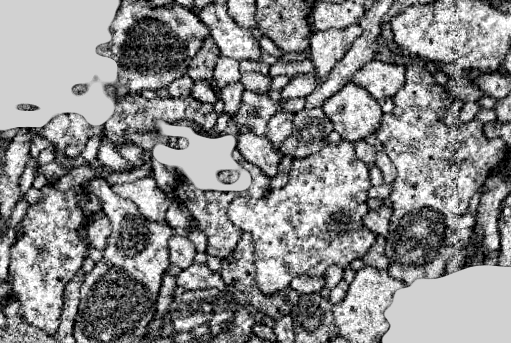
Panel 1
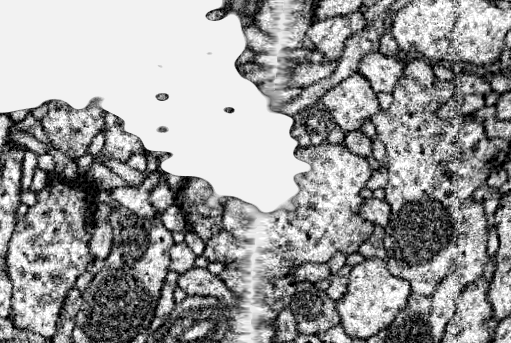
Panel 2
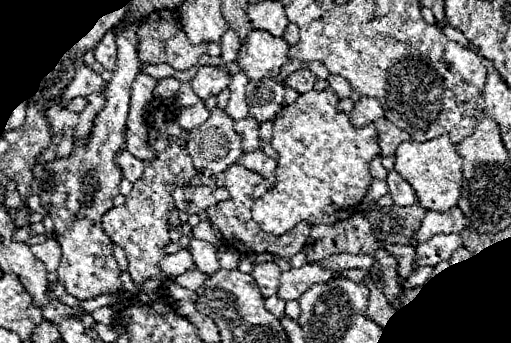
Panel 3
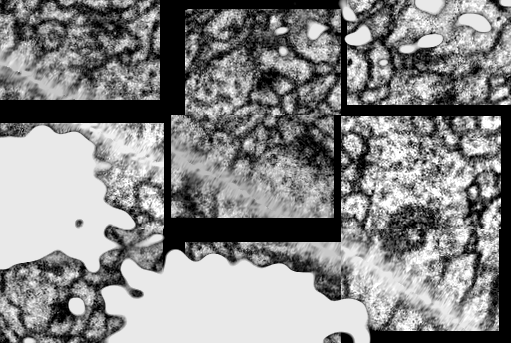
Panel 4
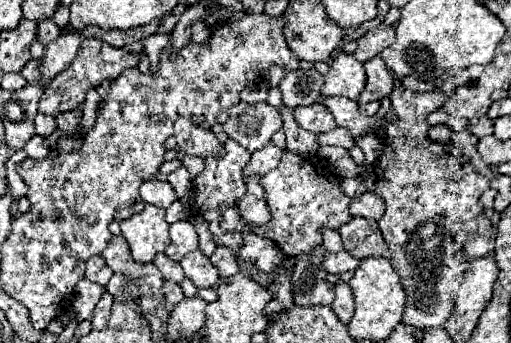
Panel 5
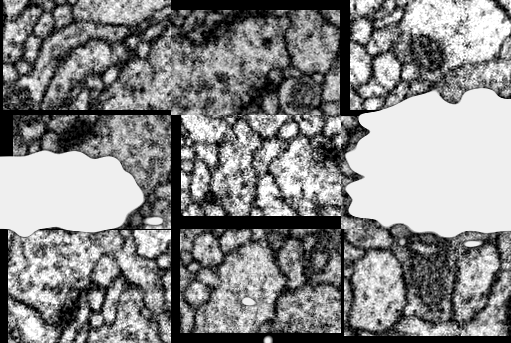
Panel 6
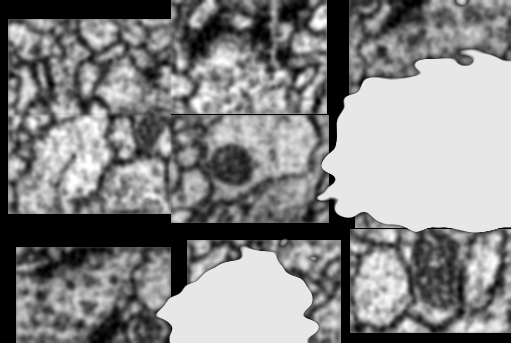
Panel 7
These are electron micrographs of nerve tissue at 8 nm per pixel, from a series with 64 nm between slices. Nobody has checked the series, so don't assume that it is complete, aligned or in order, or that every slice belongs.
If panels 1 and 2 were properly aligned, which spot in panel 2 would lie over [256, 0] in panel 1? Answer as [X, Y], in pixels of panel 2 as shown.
[257, 6]

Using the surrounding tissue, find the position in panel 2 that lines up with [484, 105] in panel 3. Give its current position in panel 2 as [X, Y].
[457, 292]

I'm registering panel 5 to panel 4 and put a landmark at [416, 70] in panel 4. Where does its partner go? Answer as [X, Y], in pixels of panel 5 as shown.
[416, 83]

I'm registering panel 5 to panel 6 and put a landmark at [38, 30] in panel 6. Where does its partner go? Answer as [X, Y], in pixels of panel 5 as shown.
[36, 35]

